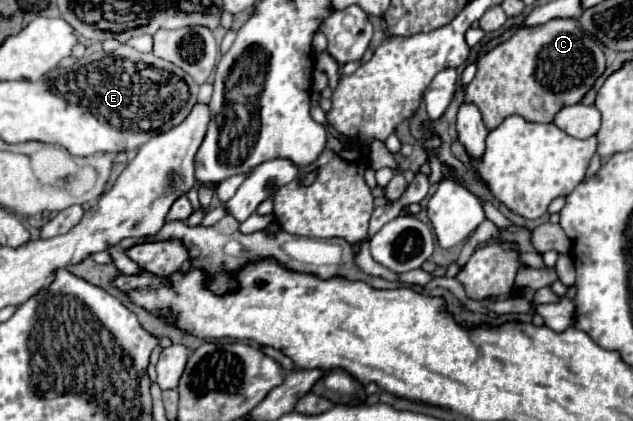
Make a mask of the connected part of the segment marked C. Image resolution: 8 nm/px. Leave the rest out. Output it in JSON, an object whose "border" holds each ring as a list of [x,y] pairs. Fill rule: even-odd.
{"border":[[[550,19],[544,25],[522,27],[506,41],[492,47],[476,61],[476,75],[466,87],[466,103],[474,103],[482,113],[488,131],[496,129],[506,117],[520,115],[532,123],[554,123],[556,113],[566,105],[576,105],[592,89],[596,79],[606,71],[604,53],[600,45],[582,31],[576,19]]]}

